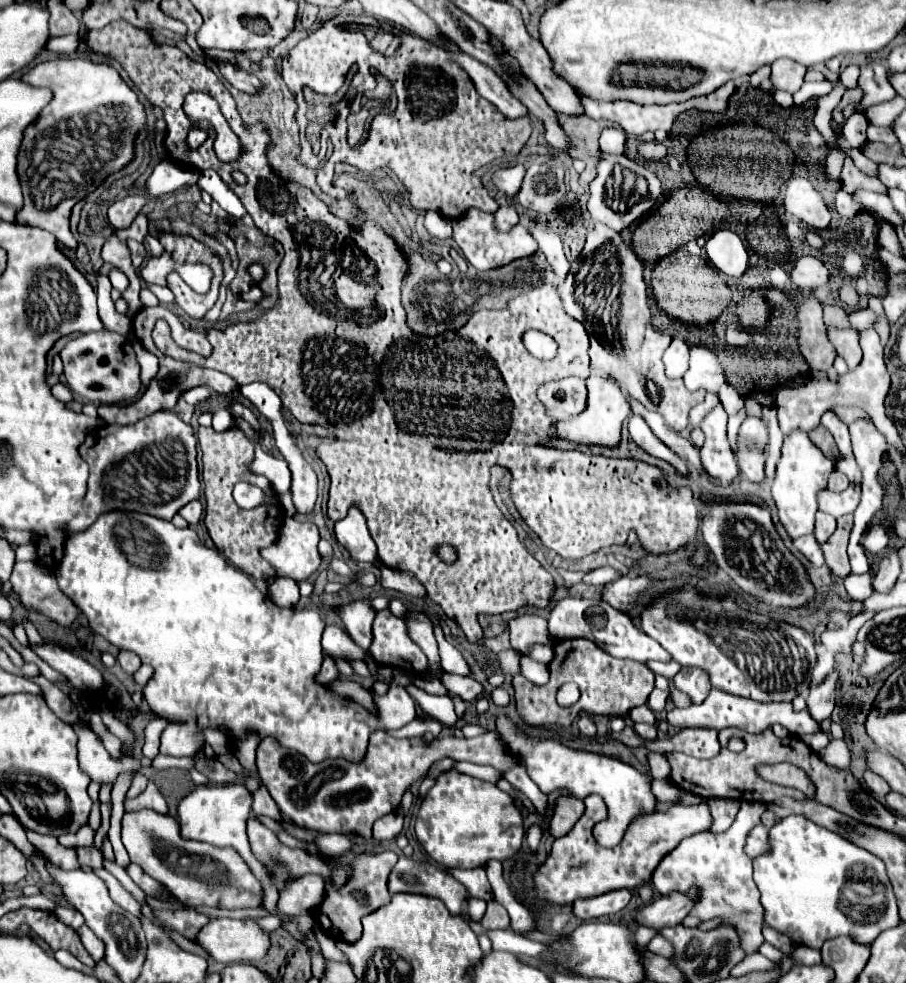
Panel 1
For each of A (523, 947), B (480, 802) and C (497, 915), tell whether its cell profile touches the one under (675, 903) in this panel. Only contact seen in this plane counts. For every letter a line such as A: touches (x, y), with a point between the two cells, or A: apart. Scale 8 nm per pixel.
A: apart
B: apart
C: apart

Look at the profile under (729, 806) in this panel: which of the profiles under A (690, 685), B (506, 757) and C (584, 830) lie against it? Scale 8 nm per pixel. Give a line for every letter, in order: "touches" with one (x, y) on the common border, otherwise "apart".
A: apart
B: apart
C: touches (710, 814)

